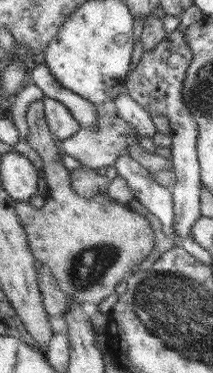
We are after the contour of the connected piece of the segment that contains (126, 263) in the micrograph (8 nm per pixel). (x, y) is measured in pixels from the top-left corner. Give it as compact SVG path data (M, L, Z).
M43 100L32 102L29 105L26 116L30 135L29 145L41 156L43 170L48 184L45 194L45 204L35 208L29 203L19 203L16 206L17 214L27 231L29 237L29 249L33 257L42 265L49 267L55 277L59 290L67 297L78 300L79 303L99 304L111 295L111 290L117 286L117 282L123 278L127 270L133 270L145 259L145 256L153 250L154 234L147 220L139 213L131 210L127 204L117 203L103 194L96 194L91 198L85 198L72 187L70 170L63 166L63 151L59 146L59 140L53 138L53 132L47 126L45 120L45 106Z

